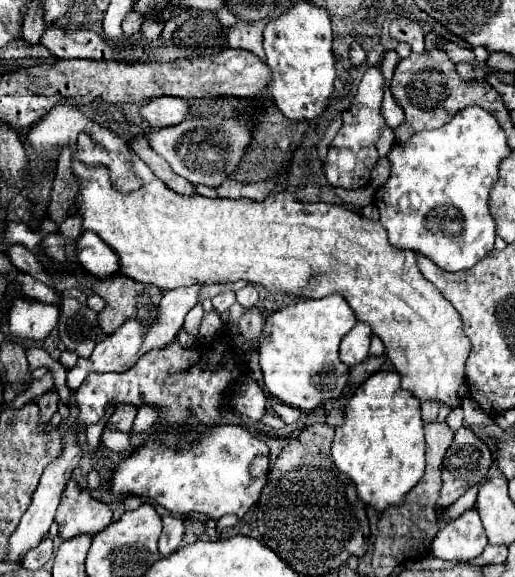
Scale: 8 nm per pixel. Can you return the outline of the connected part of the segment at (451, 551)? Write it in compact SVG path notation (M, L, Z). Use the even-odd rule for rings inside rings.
M467 510L463 516L451 520L445 528L439 530L439 534L433 540L433 548L431 554L443 560L471 560L477 558L485 548L485 530L481 524L481 518L477 514L477 510Z

